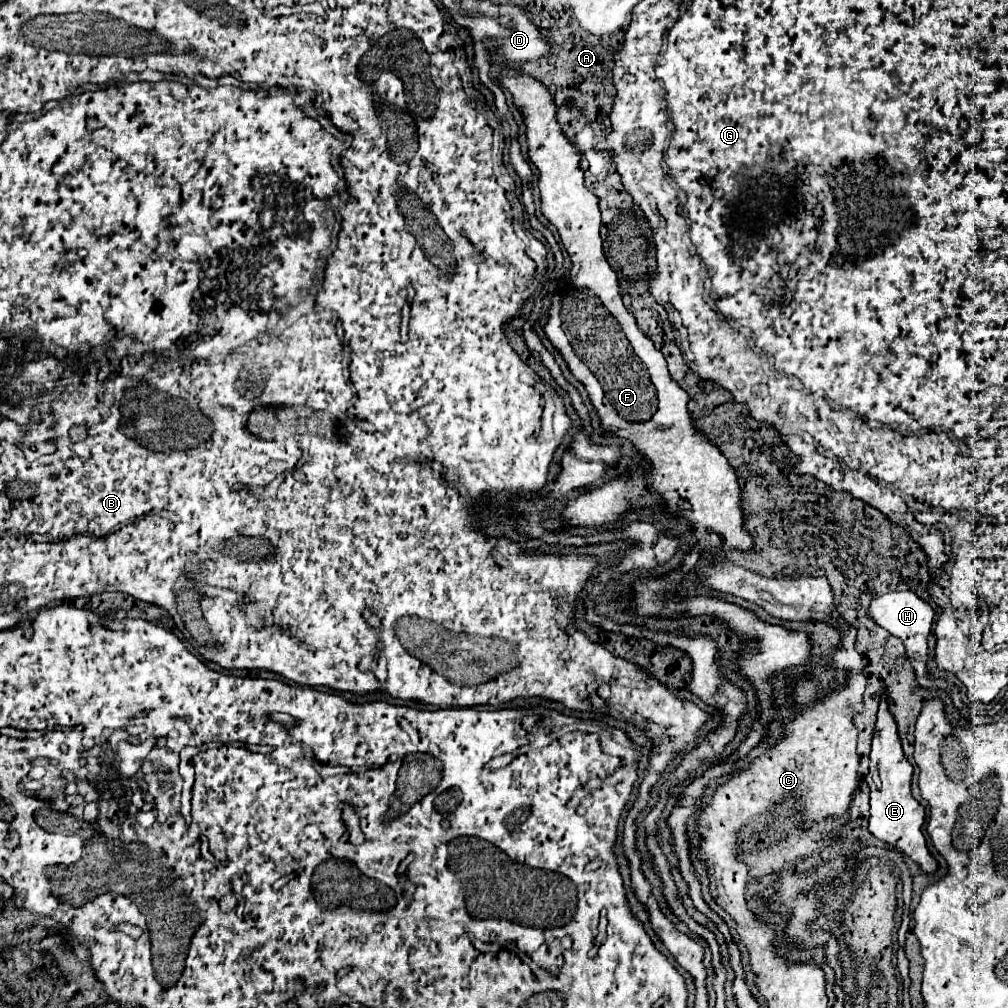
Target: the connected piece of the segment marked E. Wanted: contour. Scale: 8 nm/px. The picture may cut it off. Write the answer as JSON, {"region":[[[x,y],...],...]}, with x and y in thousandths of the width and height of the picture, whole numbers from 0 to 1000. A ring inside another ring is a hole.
{"region":[[[876,694],[878,700],[874,700],[874,706],[870,710],[868,718],[868,728],[866,728],[866,740],[864,740],[864,758],[862,758],[862,768],[858,770],[858,776],[864,780],[864,810],[862,810],[862,825],[878,835],[880,839],[888,841],[890,845],[902,849],[914,863],[916,867],[926,867],[930,863],[930,853],[922,847],[918,829],[914,825],[918,817],[918,802],[906,792],[904,788],[904,772],[906,772],[906,760],[902,758],[900,750],[896,748],[894,736],[892,736],[892,724],[888,720],[888,712],[882,706],[880,696]],[[866,770],[872,770],[874,780],[868,782]]]}

